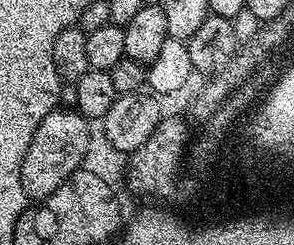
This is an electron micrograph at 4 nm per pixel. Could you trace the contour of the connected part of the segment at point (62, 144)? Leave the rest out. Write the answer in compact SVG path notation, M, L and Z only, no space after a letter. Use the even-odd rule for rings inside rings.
M56 108L37 124L37 132L33 132L33 140L29 140L29 148L25 152L25 160L20 164L20 188L27 193L28 199L42 200L53 196L75 170L82 167L85 160L86 148L93 135L93 130L87 126L88 119L84 118L74 108Z

